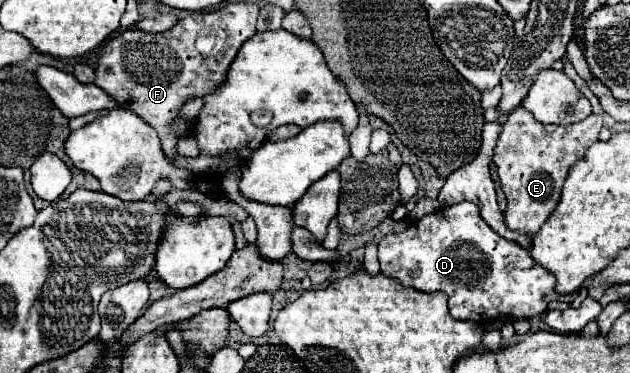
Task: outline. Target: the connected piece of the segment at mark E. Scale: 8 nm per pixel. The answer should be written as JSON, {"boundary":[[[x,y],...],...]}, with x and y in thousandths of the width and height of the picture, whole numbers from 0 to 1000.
{"boundary":[[[829,282],[819,287],[797,340],[790,389],[784,399],[784,437],[790,453],[794,496],[803,523],[806,555],[800,566],[800,598],[810,619],[844,635],[857,603],[879,566],[902,453],[927,421],[930,399],[949,378],[956,346],[952,308],[937,308],[930,324],[911,335],[863,335],[841,308]]]}

